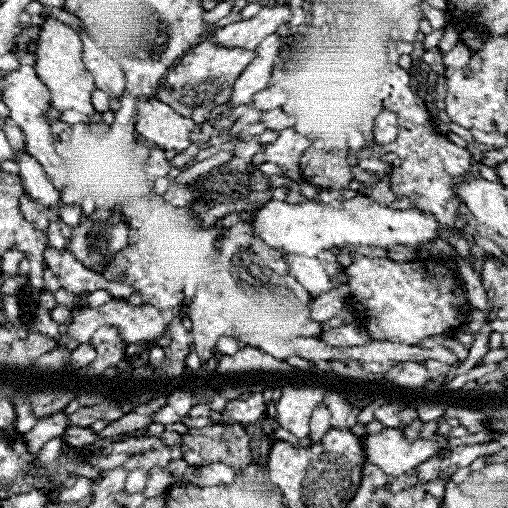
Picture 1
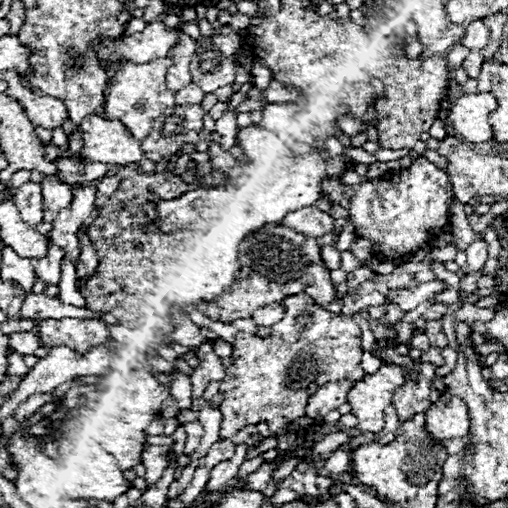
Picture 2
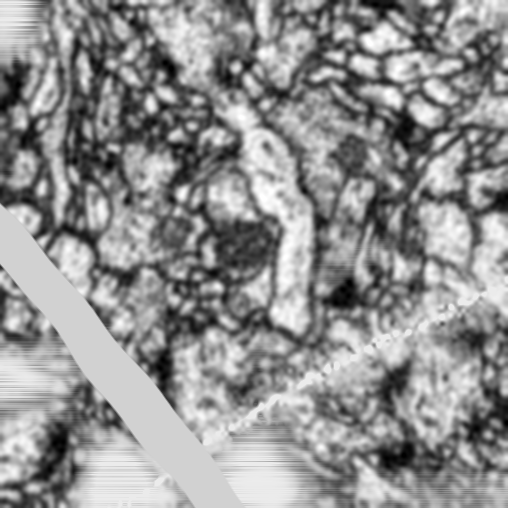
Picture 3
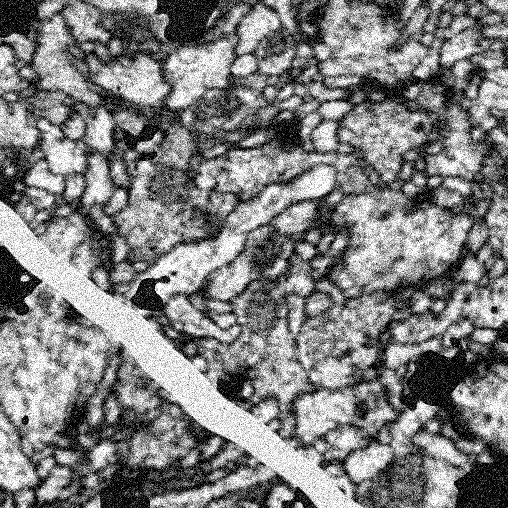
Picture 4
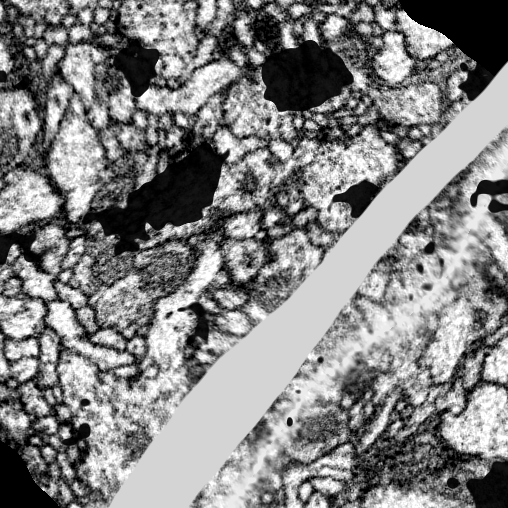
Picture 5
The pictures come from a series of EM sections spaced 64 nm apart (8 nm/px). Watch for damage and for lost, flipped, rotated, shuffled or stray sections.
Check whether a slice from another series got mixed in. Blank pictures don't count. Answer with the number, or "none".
none

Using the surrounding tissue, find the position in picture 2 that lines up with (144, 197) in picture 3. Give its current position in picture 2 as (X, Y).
(285, 364)

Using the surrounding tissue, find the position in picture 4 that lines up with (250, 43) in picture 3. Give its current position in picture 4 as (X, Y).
(45, 303)

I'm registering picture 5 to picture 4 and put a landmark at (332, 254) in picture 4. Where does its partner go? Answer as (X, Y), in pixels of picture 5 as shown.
(310, 212)

